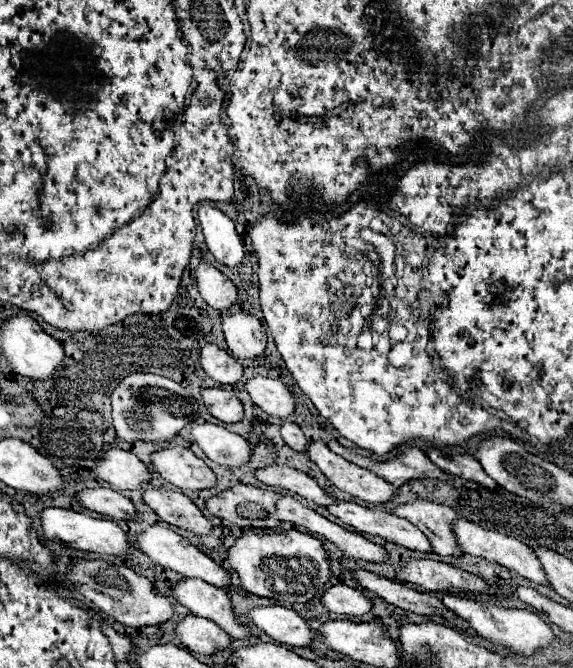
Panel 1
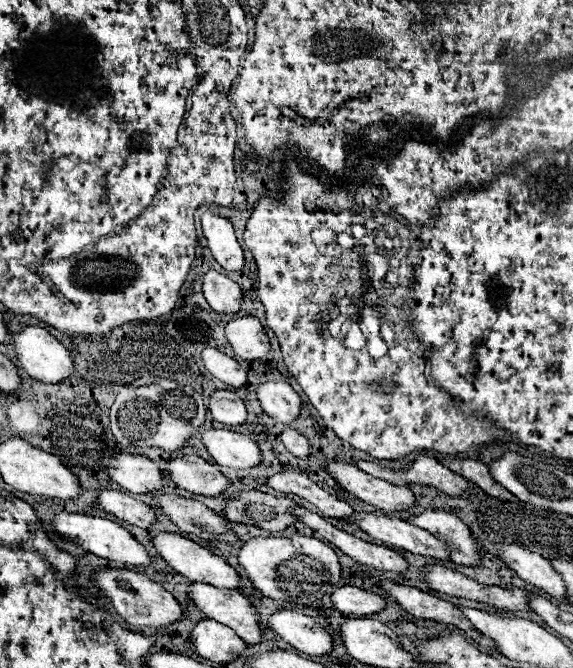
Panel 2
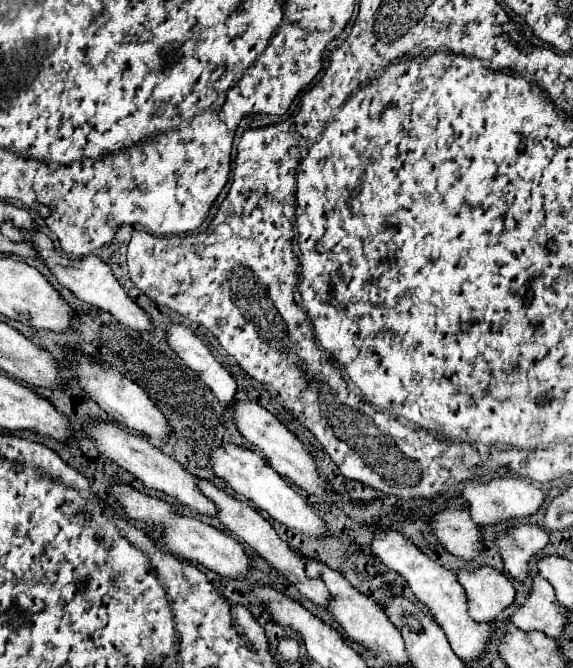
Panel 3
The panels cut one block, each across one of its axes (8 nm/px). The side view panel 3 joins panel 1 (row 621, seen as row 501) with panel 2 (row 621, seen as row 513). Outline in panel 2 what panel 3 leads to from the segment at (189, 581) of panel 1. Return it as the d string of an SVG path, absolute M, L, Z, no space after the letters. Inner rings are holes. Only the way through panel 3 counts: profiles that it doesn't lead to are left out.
M192 582L188 588L188 598L202 614L206 614L206 618L230 626L246 644L256 644L262 640L260 618L254 606L236 590L218 590L204 582Z

